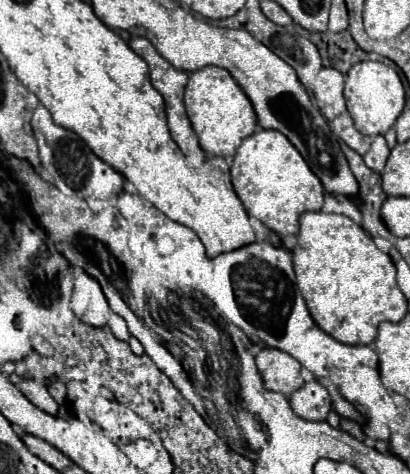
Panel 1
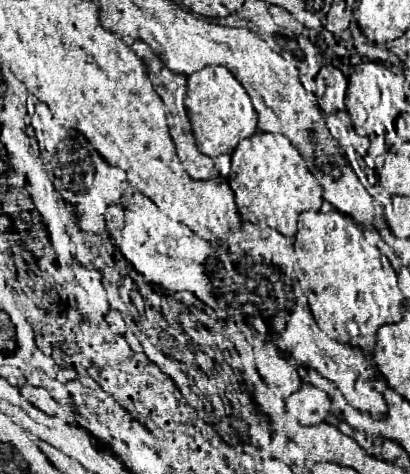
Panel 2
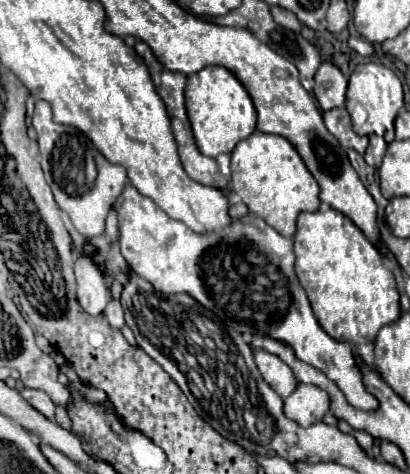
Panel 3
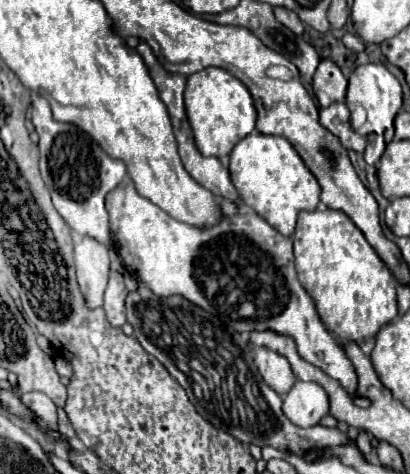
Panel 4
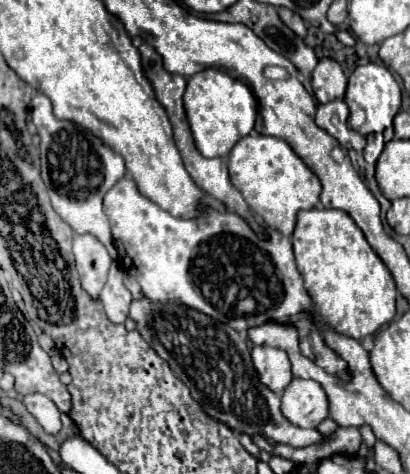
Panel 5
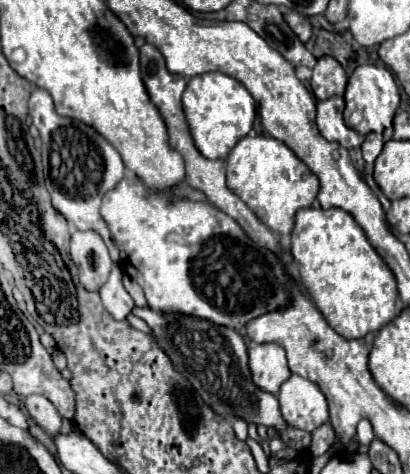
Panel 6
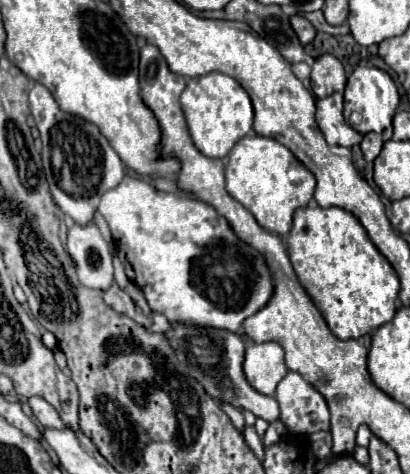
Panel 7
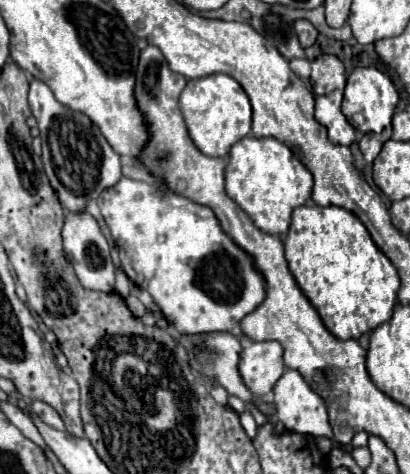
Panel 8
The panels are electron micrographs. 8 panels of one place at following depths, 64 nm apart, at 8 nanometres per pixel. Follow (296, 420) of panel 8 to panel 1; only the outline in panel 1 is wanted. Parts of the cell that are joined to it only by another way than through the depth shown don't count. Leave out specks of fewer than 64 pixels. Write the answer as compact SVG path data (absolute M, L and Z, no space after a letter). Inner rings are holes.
M306 382L300 390L290 396L294 412L306 420L326 420L332 410L330 392L318 382Z

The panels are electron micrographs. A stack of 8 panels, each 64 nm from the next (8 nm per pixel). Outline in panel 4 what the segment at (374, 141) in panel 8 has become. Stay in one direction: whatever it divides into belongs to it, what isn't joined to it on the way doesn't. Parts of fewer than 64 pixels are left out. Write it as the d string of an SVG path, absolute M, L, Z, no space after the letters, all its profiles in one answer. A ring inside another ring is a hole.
M378 134L368 136L368 146L366 146L366 152L364 152L366 164L376 166L378 160L382 158L382 154L384 154L384 148L386 148L386 142L384 142L382 136L378 136Z

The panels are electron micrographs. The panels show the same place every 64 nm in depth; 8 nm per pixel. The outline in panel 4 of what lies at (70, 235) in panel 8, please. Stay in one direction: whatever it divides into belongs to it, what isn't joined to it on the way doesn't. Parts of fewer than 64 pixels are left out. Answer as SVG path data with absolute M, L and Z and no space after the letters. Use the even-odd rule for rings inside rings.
M82 238L74 248L76 252L76 276L90 310L104 304L104 290L110 274L108 248L94 238Z

